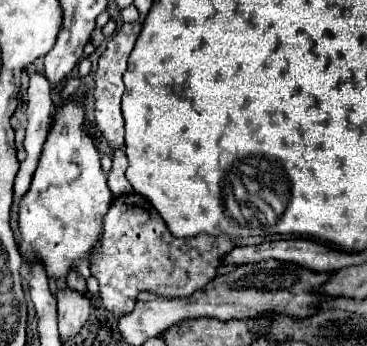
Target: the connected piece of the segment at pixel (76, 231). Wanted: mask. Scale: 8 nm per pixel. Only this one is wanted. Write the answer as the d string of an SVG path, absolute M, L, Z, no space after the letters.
M64 102L54 112L54 124L44 142L30 190L20 200L16 242L24 264L42 262L48 278L54 282L66 278L72 270L85 279L92 276L90 262L98 236L102 236L106 210L114 198L100 166L100 154L84 132L84 108Z

